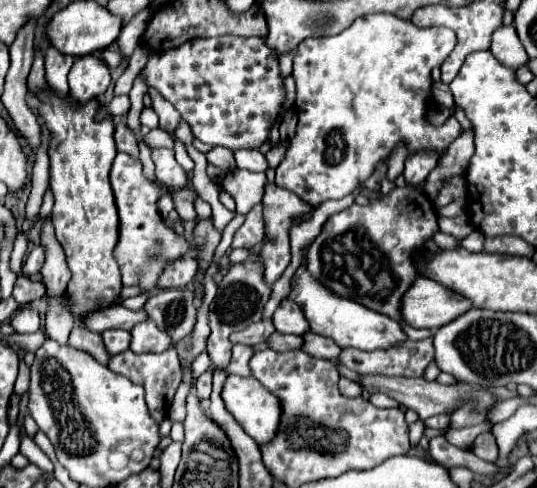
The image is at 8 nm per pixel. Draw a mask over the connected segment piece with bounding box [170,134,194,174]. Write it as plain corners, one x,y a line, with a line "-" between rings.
170,134
172,138
174,138
175,145
173,151
175,153
175,159
178,164
185,170
188,174
194,168
194,162
189,157
184,144
176,138
175,134

